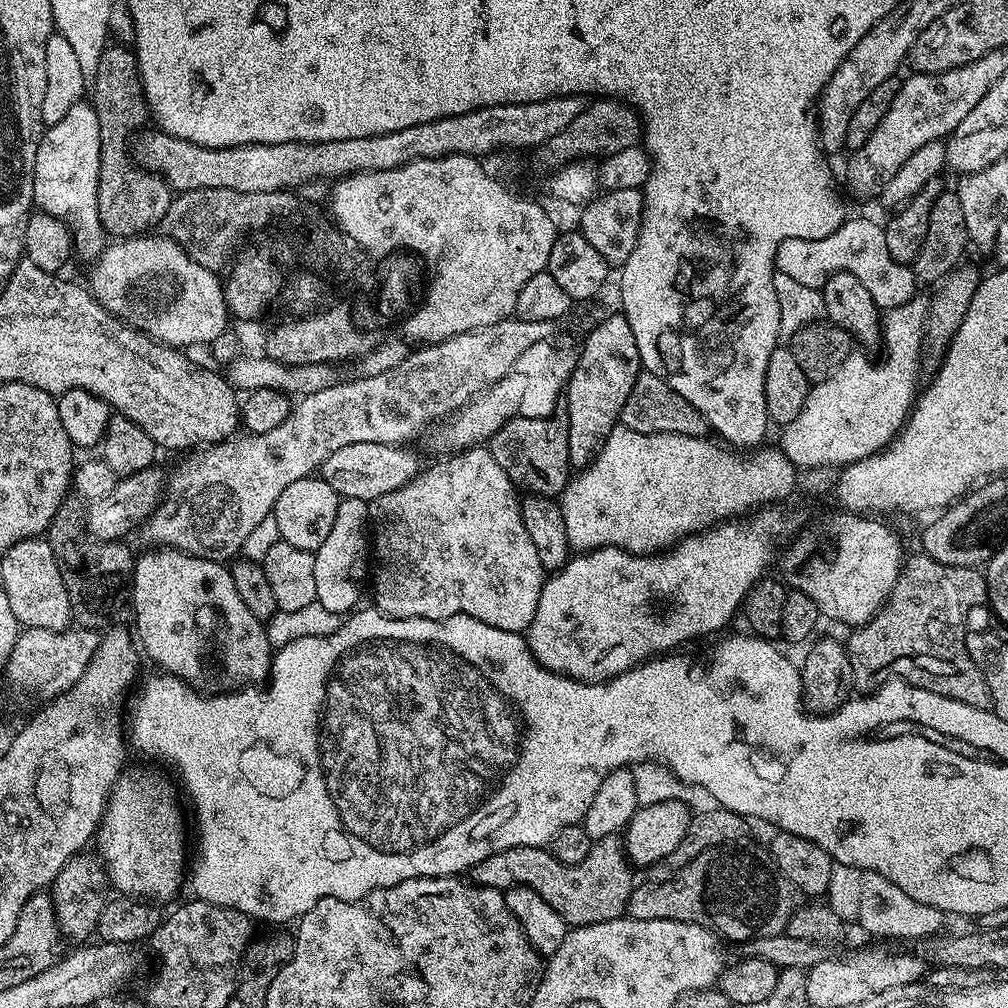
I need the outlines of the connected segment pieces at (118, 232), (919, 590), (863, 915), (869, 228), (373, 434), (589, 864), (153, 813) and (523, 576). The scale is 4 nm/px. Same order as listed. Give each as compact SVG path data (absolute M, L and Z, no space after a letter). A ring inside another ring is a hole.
M128 46L112 47L105 47L102 58L98 58L96 75L90 80L90 103L98 114L100 131L98 218L109 237L131 238L143 236L159 225L166 210L170 210L174 193L156 173L137 166L133 153L128 153L128 136L139 133L143 124L149 123L150 113L144 101L144 87L140 85L135 51Z
M917 554L905 559L900 577L894 590L888 595L888 602L876 615L855 629L856 632L846 640L848 657L852 660L852 669L856 675L855 687L860 690L875 690L890 680L905 680L919 688L966 702L975 708L992 708L990 686L986 682L980 667L972 661L964 641L964 615L975 604L984 604L988 599L985 573L980 568L946 566L934 558Z
M863 872L861 885L861 901L858 910L857 925L862 926L868 933L882 938L914 938L913 940L921 940L927 936L946 934L952 937L966 937L974 934L978 930L977 921L962 914L954 914L938 910L937 908L926 906L925 903L914 901L905 893L890 882L888 878L883 878L877 872Z
M845 219L844 225L834 230L834 234L826 234L826 238L817 240L786 238L786 242L778 246L776 271L790 274L795 281L817 289L823 289L828 277L836 272L849 272L872 289L874 302L881 310L902 306L902 302L910 302L918 292L916 275L911 267L890 258L883 227L872 220Z
M509 318L499 320L494 326L463 332L437 344L417 347L401 364L394 366L394 370L386 370L377 376L361 375L360 380L341 379L326 390L299 397L286 422L274 426L274 430L268 430L266 434L244 434L244 437L241 435L231 442L221 442L193 451L189 455L193 456L182 461L176 473L167 477L166 495L142 525L145 542L148 546L176 548L180 552L189 552L191 556L207 560L231 561L243 549L254 526L258 526L262 518L272 515L278 494L282 494L290 482L298 482L298 478L313 475L320 464L330 458L330 454L354 442L407 445L412 442L408 440L422 435L432 423L435 425L447 421L461 408L465 408L475 396L487 392L490 386L506 378L514 362L518 362L518 358L522 358L530 346L551 337L552 328L554 324L550 320L530 322Z
M619 835L607 836L593 843L590 854L574 866L566 866L552 857L547 847L531 848L518 846L507 848L498 854L490 854L474 869L475 883L484 888L507 890L521 884L532 888L570 926L597 924L607 920L618 920L625 915L628 899L634 887L632 881L633 865L625 856L625 849Z
M124 774L117 779L100 817L98 840L99 836L98 856L107 883L111 887L113 884L117 893L133 898L168 900L179 890L183 880L185 883L190 832L184 829L184 812L179 802L171 800L154 777L136 776L131 780Z
M473 446L449 456L452 456L449 460L444 460L433 468L425 467L409 484L398 490L390 490L390 494L382 494L382 498L374 498L368 505L370 540L374 545L374 567L370 572L370 584L372 582L372 588L376 591L375 607L385 616L393 616L395 620L402 618L445 620L451 616L469 616L478 618L486 622L486 626L494 626L498 630L527 633L530 622L534 622L534 610L538 610L538 598L542 594L546 573L542 562L538 562L538 550L534 550L530 534L526 534L526 526L520 513L521 497L518 495L518 489L506 474L506 470L502 470L502 466L494 462L492 453L487 447Z

